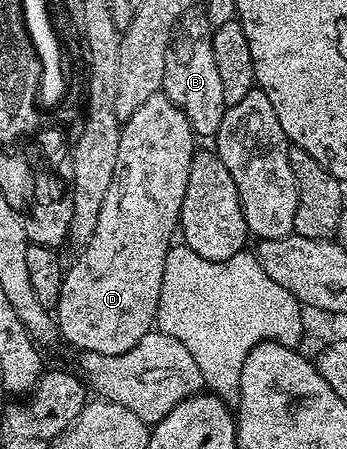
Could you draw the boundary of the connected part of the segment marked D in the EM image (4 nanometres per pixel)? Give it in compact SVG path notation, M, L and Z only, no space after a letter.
M163 93L150 97L150 101L138 105L129 119L123 120L120 128L120 140L118 141L118 161L114 161L114 177L110 181L110 189L106 189L106 198L102 201L102 210L98 213L98 225L94 225L94 233L89 237L88 242L79 248L80 256L73 261L65 270L64 280L62 281L62 293L58 305L54 308L54 318L58 328L58 335L61 340L65 339L72 347L77 347L77 352L98 353L99 355L117 355L126 353L126 349L134 349L142 337L146 337L148 331L153 330L156 322L156 310L162 298L164 290L164 266L168 256L169 247L173 246L175 236L178 231L180 221L180 210L182 201L186 197L186 185L190 177L190 165L192 158L198 150L198 136L192 130L190 121L186 121L186 113L178 109L168 100Z

